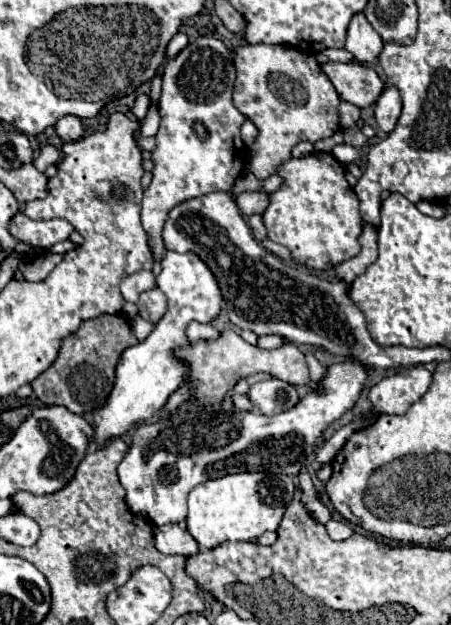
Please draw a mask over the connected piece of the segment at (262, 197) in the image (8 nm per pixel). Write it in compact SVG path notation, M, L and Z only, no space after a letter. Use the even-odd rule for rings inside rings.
M242 192L236 198L238 208L242 214L252 216L252 214L262 214L268 206L268 194L252 194L252 192Z

